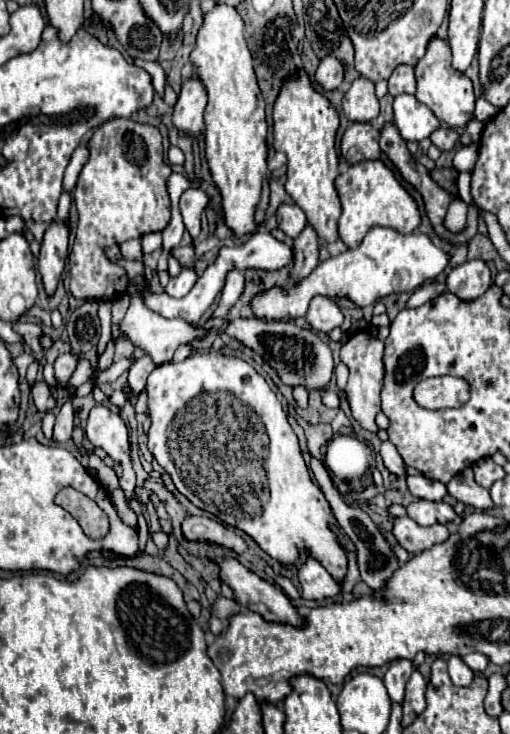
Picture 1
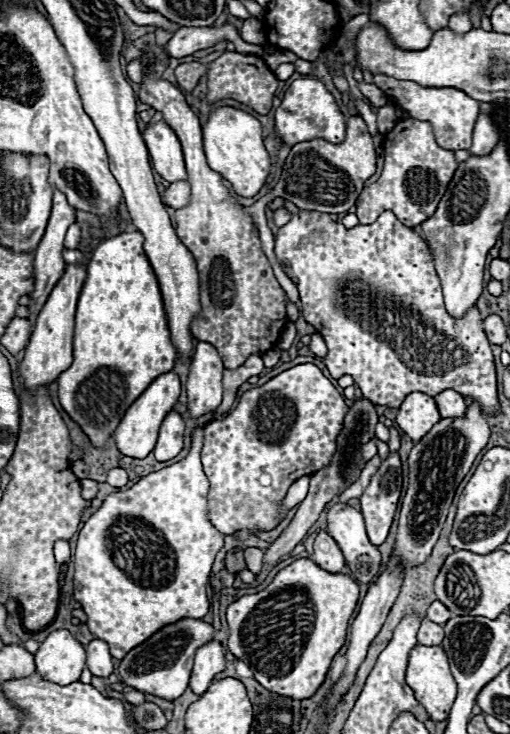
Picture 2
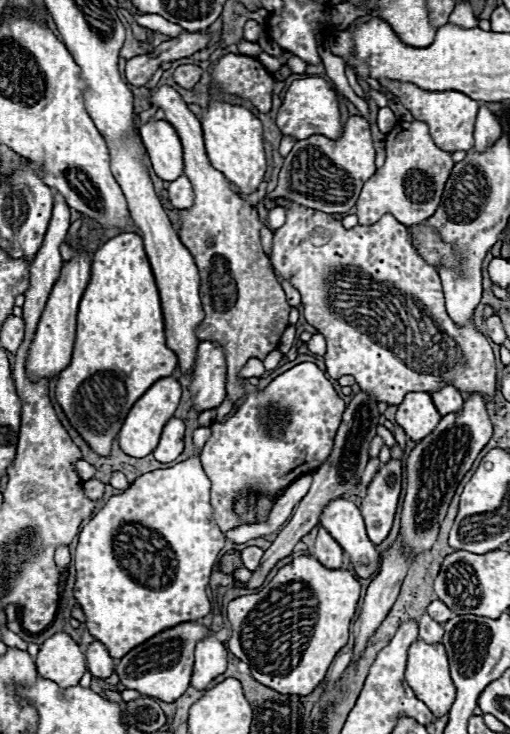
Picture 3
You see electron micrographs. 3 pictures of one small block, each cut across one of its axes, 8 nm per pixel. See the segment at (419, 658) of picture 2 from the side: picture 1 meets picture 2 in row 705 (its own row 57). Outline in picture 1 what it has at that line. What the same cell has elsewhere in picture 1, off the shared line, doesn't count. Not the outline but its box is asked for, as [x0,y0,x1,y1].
[416,36,474,128]

